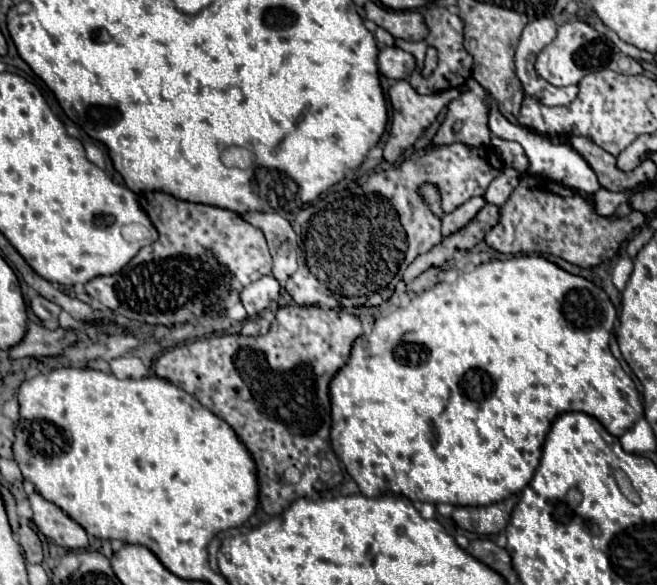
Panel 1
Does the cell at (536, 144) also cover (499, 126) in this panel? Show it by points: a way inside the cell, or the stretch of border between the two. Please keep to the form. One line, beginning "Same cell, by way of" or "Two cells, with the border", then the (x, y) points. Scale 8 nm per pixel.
Same cell, by way of (510, 129)

